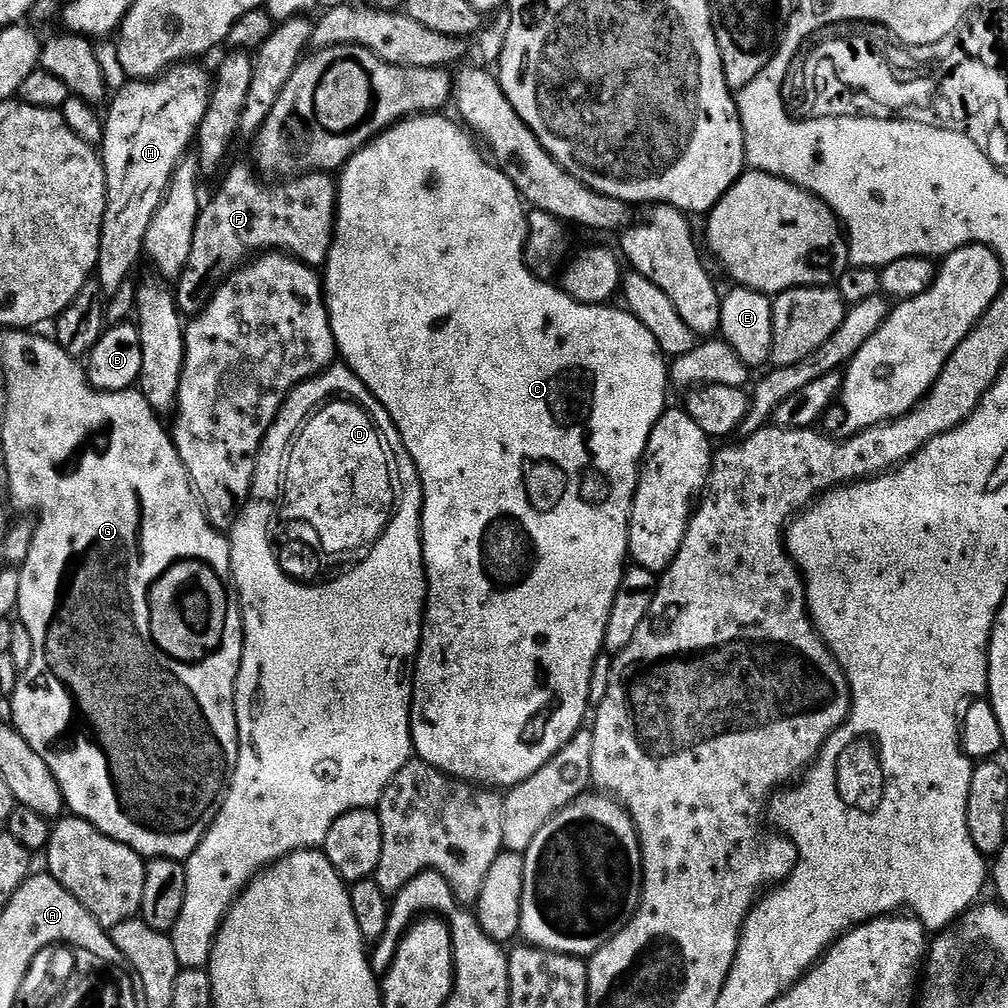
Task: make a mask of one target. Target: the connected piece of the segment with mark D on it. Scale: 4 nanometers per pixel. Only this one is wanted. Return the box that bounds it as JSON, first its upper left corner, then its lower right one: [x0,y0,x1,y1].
[170,366,426,969]

